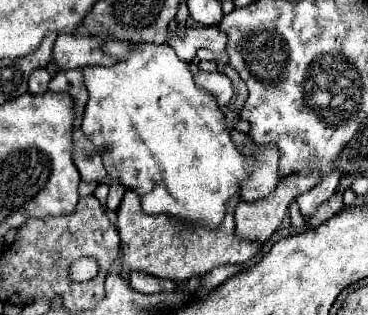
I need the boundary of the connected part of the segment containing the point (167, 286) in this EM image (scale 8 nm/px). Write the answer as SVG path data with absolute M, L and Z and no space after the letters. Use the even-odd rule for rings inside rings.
M131 271L131 287L139 293L161 293L161 291L171 291L173 283L167 279L159 279L153 275L145 275L141 271Z

